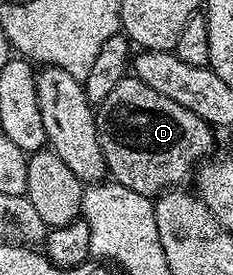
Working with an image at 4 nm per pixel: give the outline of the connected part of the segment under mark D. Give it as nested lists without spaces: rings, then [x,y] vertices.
[[[127,74],[120,82],[116,82],[112,94],[108,94],[108,98],[104,98],[102,103],[97,105],[96,115],[98,145],[102,157],[106,160],[107,173],[117,183],[125,184],[136,193],[149,198],[179,186],[186,186],[189,180],[191,183],[196,169],[214,148],[215,129],[208,122],[204,122],[204,118],[192,114],[192,110],[184,110],[180,102],[172,102],[172,98],[166,98],[164,94],[160,94],[160,90],[154,90],[133,74]]]

